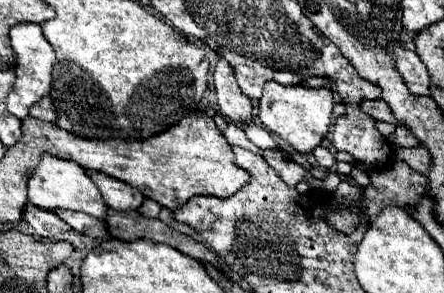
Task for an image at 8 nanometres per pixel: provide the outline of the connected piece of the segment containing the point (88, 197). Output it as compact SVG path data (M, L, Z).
M43 155L35 175L29 179L29 203L39 209L45 209L45 211L57 211L57 209L83 211L101 221L107 217L107 205L105 205L97 185L87 177L85 169L81 165L77 165L75 161L57 159L53 155Z

